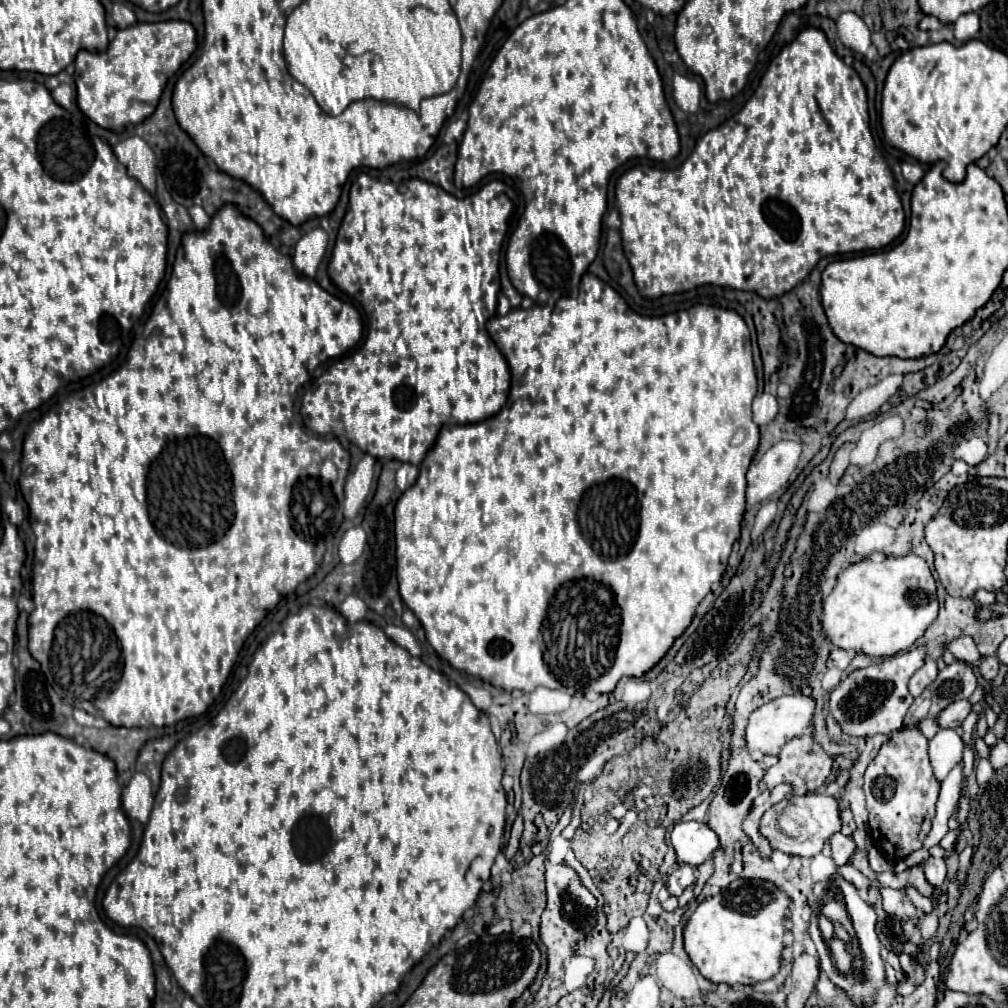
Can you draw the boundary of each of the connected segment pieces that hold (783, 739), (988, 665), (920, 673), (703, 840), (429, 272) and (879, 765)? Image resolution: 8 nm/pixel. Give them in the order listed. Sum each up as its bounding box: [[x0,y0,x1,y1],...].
[[744,695,814,755],[978,655,998,681],[910,659,938,697],[670,821,720,867],[302,173,514,465],[862,727,940,859]]

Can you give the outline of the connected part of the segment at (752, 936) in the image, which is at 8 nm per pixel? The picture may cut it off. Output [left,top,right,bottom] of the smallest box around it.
[684,879,790,985]

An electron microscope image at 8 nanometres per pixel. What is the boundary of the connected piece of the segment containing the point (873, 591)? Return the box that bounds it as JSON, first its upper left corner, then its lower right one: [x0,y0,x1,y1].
[822,555,938,657]

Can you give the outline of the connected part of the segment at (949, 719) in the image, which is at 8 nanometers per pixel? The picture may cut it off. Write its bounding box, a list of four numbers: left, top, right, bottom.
[936,699,972,729]

